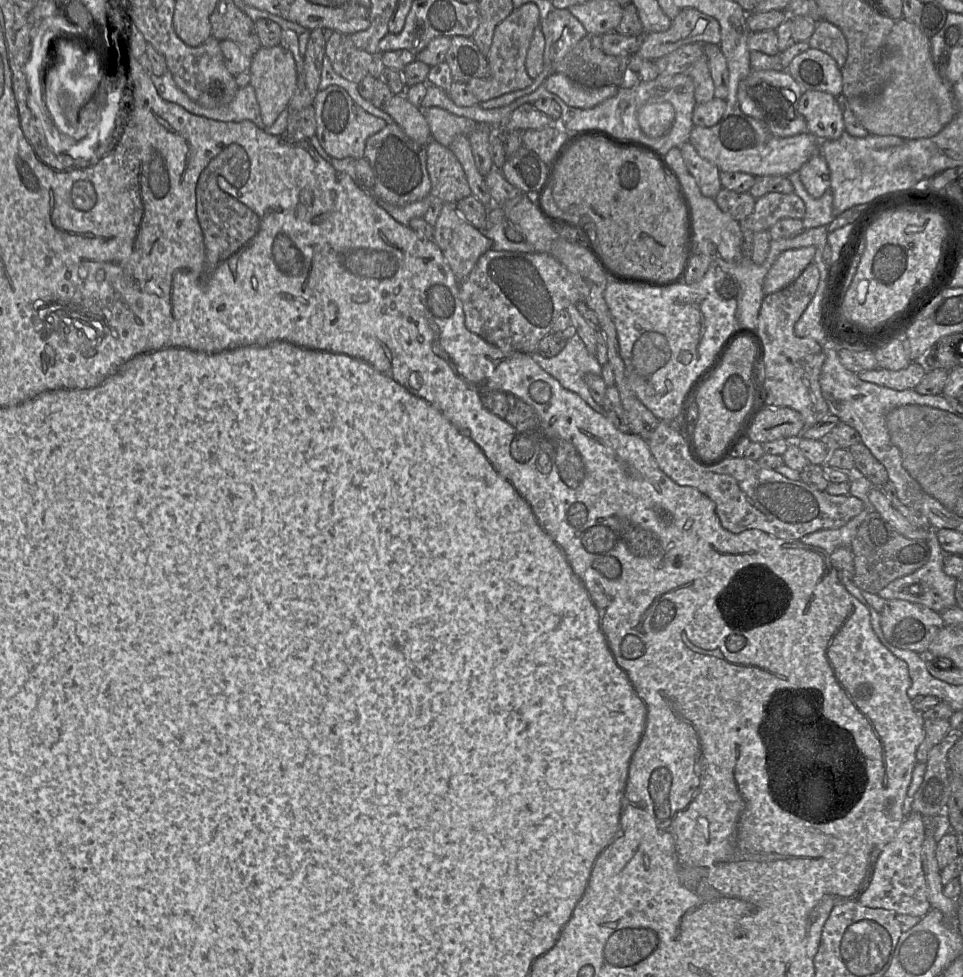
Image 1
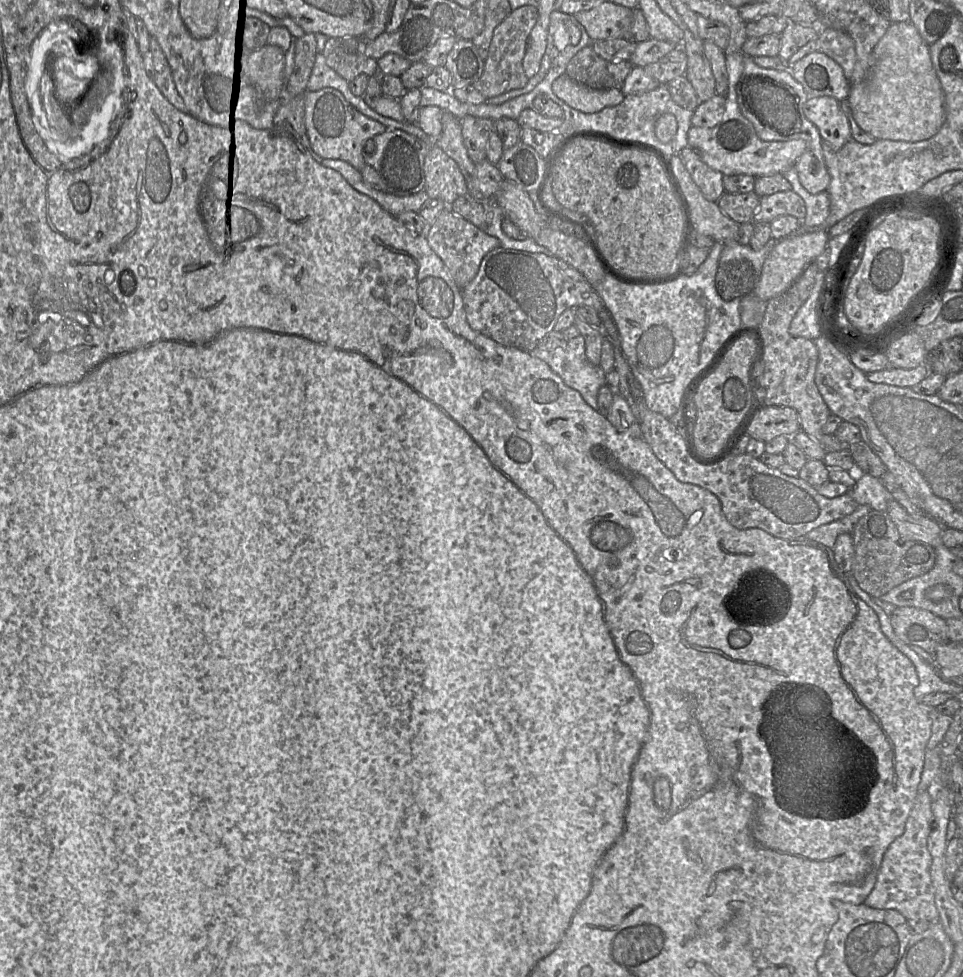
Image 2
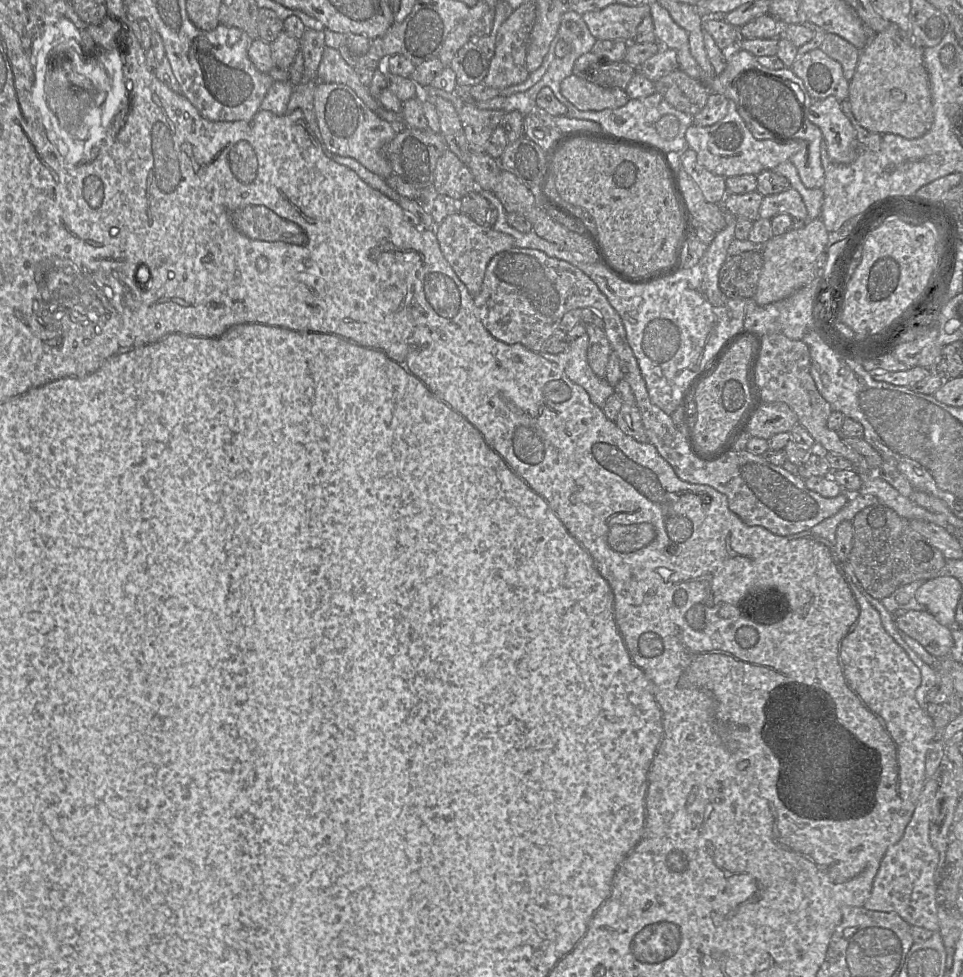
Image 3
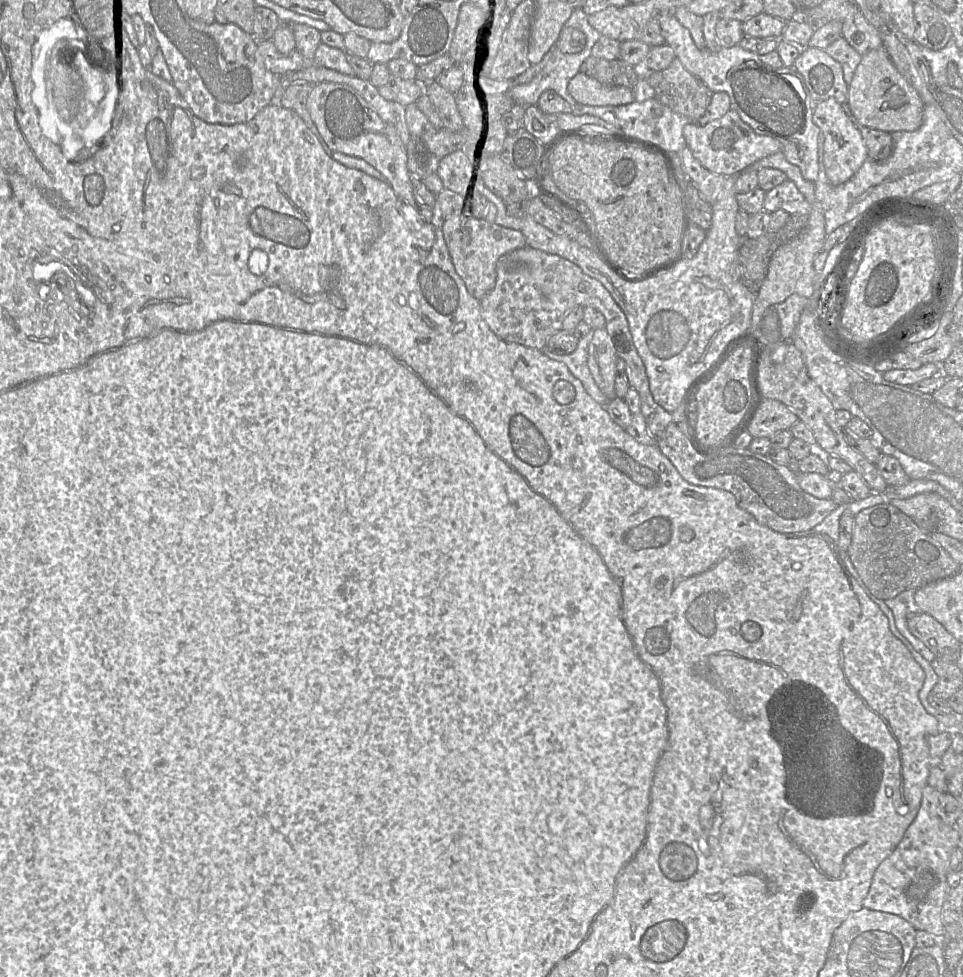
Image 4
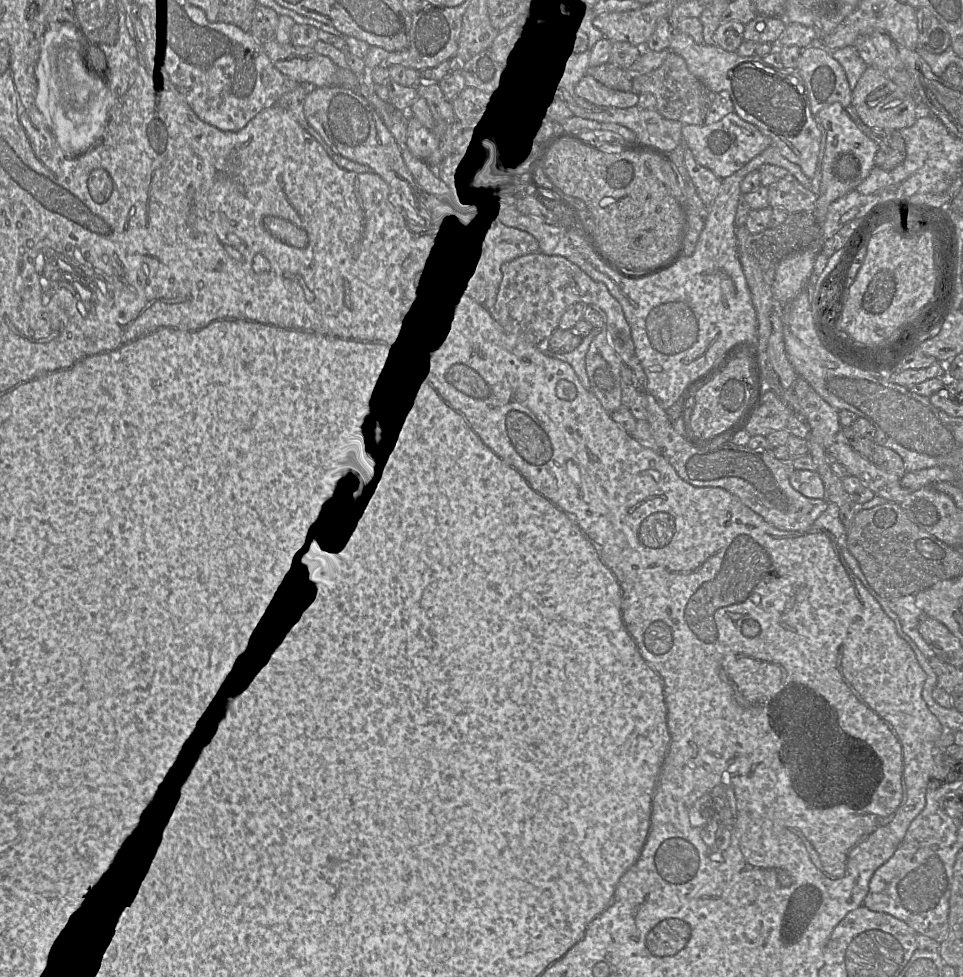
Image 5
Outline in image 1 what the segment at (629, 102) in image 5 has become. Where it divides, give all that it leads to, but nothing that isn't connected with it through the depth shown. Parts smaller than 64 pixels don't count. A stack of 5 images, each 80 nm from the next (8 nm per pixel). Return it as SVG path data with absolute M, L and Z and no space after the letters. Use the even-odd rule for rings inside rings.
M561 73L550 74L543 82L550 93L557 95L567 106L590 109L616 95L619 87L590 88L580 85Z

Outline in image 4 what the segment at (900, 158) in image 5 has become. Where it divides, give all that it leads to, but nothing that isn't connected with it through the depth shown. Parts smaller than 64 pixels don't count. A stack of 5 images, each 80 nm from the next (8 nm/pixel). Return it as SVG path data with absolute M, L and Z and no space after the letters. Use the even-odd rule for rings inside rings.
M848 103L841 104L844 112L849 117L853 125L861 133L867 148L867 159L875 162L883 162L893 151L893 141L891 133L872 129L861 125L852 114Z

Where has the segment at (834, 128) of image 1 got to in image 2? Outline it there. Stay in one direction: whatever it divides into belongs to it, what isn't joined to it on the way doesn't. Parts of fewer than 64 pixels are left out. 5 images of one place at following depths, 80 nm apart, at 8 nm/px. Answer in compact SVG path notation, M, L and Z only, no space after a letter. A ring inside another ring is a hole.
M810 97L803 106L803 112L833 151L840 150L851 139L849 121L835 98Z

